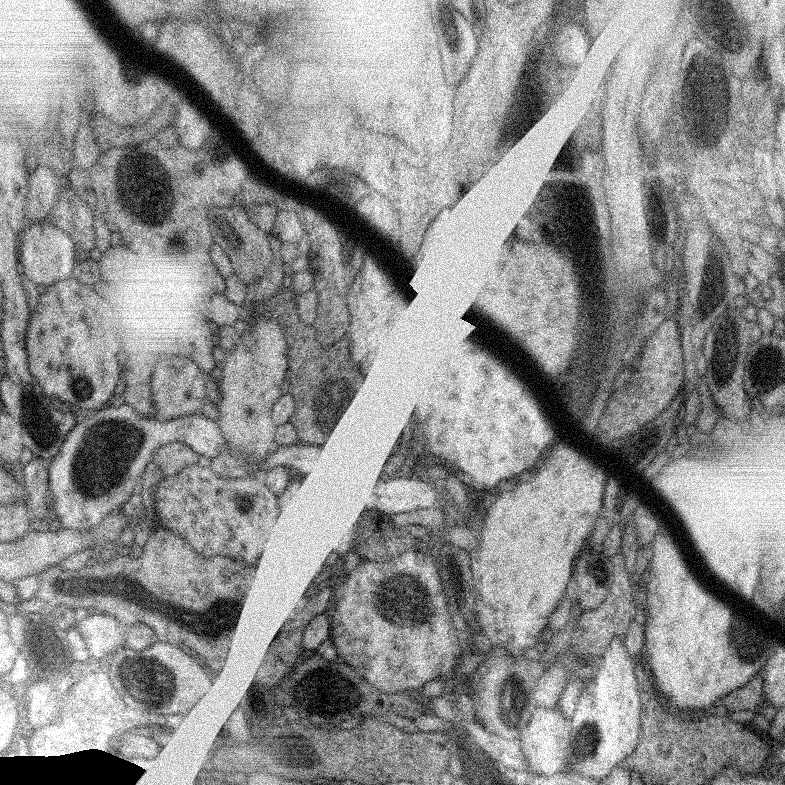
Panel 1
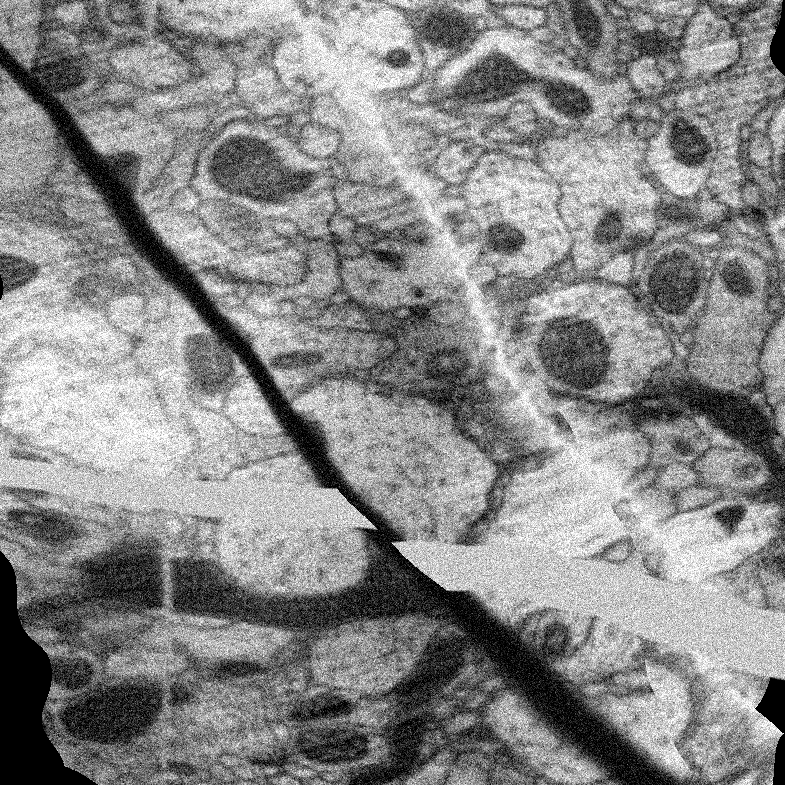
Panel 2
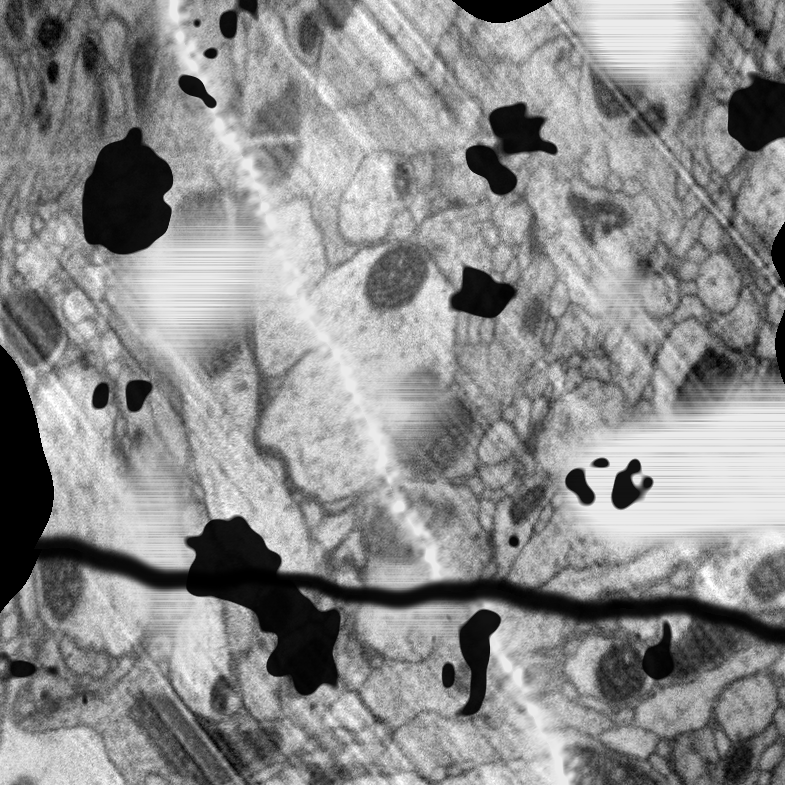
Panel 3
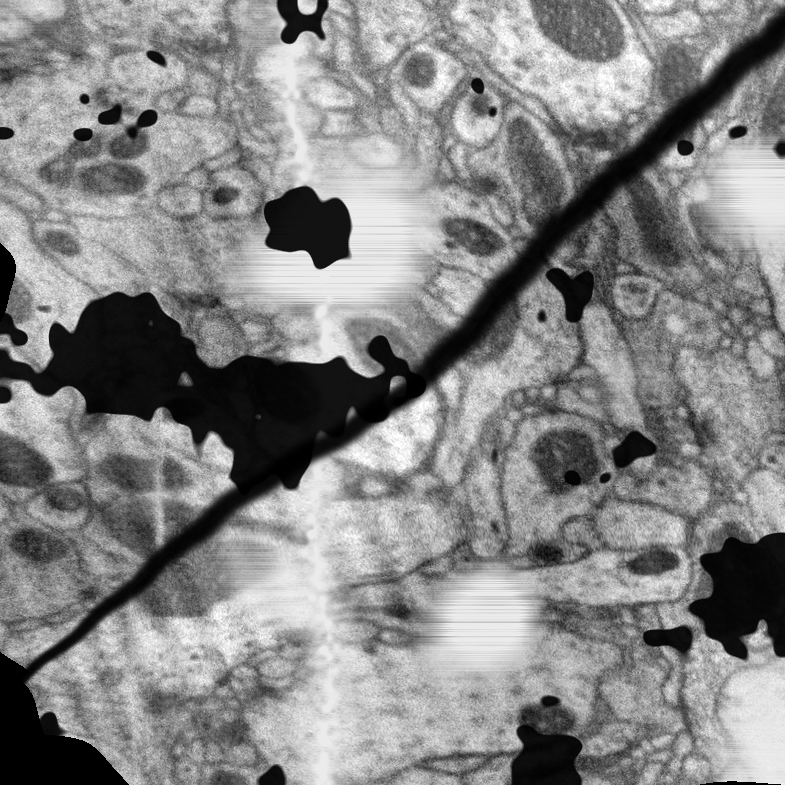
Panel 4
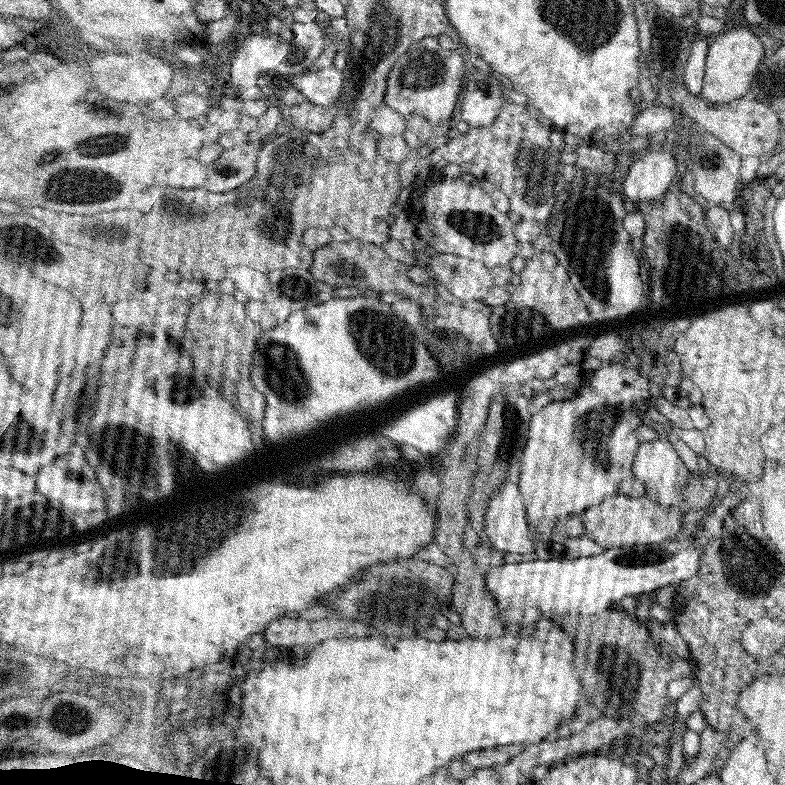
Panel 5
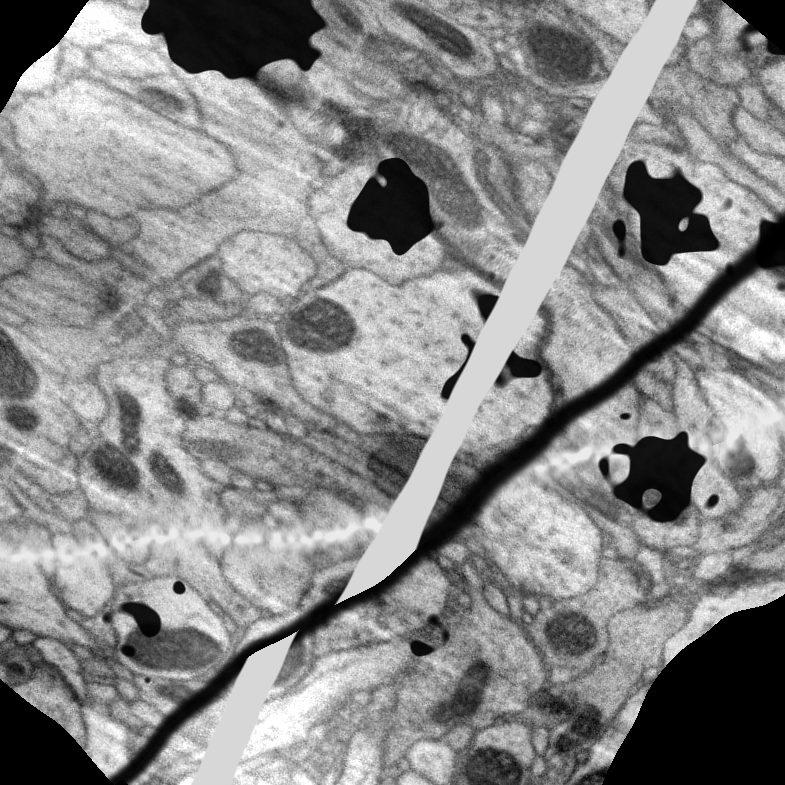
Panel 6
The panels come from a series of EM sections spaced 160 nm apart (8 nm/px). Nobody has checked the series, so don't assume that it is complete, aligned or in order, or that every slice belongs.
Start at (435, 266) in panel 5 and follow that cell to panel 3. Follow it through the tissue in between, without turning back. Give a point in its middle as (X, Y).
(498, 444)

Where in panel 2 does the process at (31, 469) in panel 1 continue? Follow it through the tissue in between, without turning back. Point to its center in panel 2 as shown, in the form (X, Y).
(526, 18)

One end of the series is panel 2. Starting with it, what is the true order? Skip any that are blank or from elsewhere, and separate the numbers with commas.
2, 1, 6, 3, 4, 5

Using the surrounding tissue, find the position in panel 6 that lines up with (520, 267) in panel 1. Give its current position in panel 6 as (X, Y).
(343, 188)

